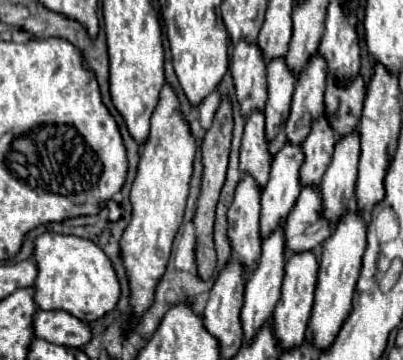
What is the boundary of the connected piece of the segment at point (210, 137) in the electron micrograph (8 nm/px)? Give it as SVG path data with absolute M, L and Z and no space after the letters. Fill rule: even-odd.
M228 97L220 101L220 107L214 115L212 127L206 131L204 143L202 143L202 161L204 161L204 177L202 177L202 191L198 197L198 207L194 215L194 225L196 225L196 265L198 265L198 275L202 279L210 279L214 267L216 267L216 251L214 251L214 239L212 239L212 229L214 229L214 215L216 215L216 203L226 179L226 169L228 169L228 155L230 155L230 141L232 141L232 103Z

